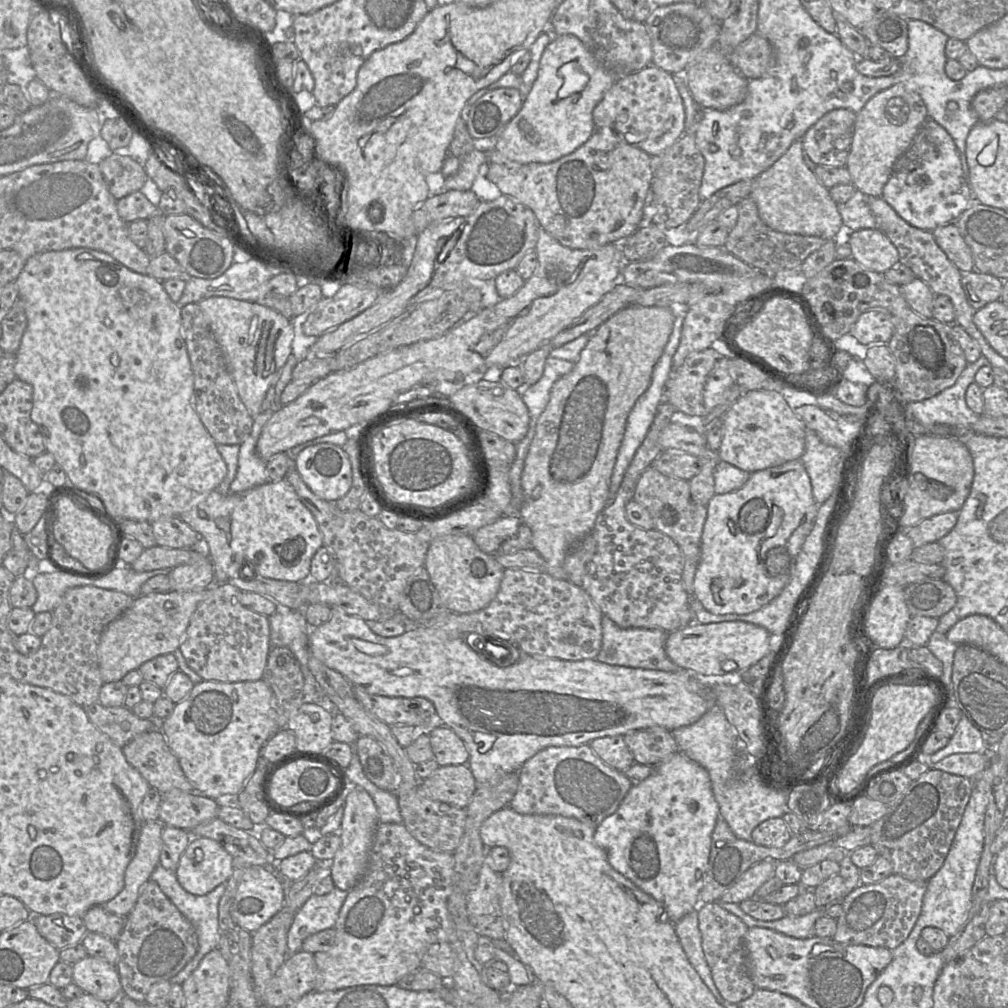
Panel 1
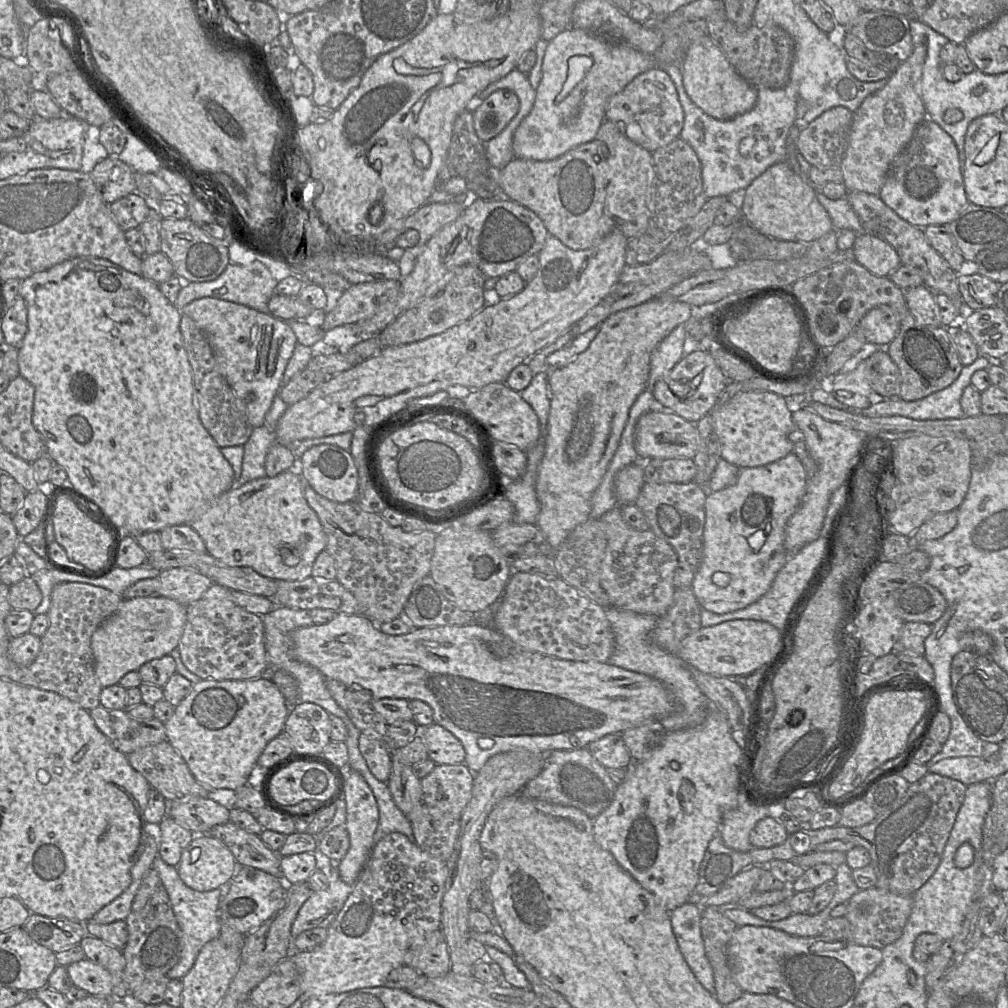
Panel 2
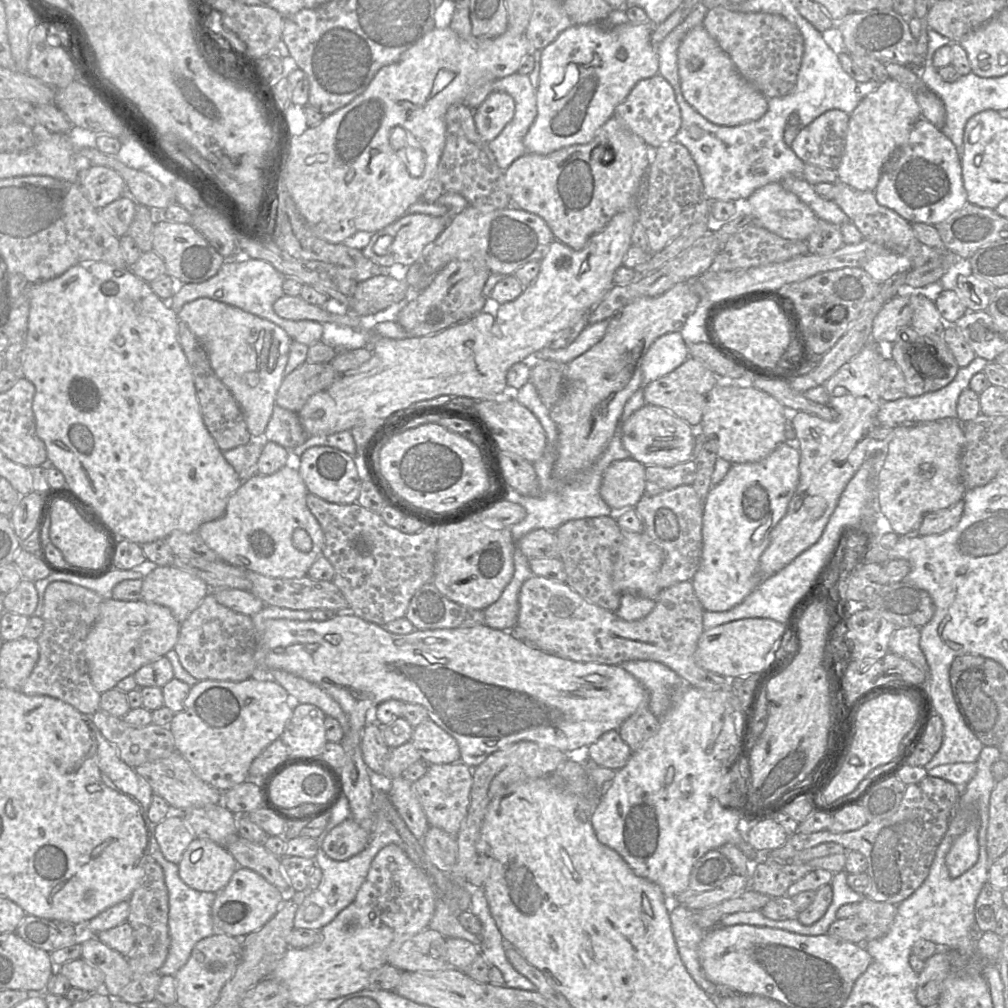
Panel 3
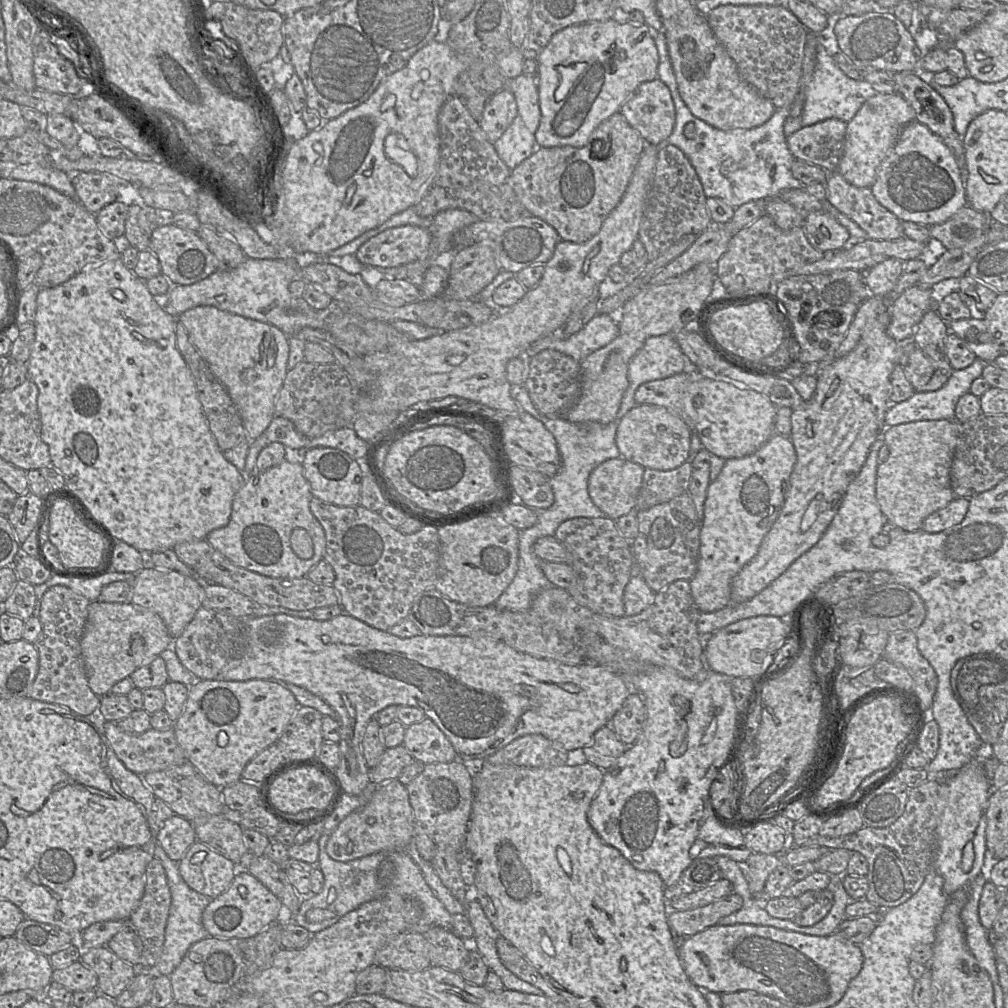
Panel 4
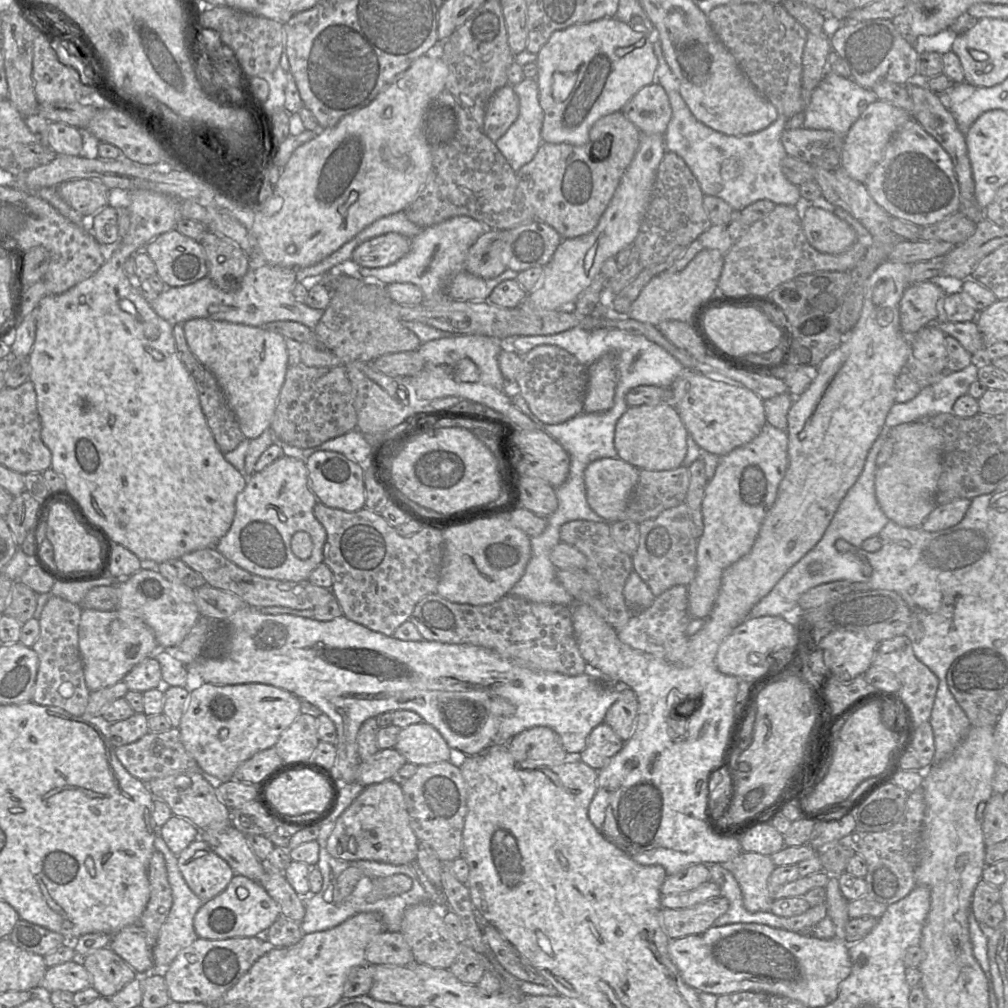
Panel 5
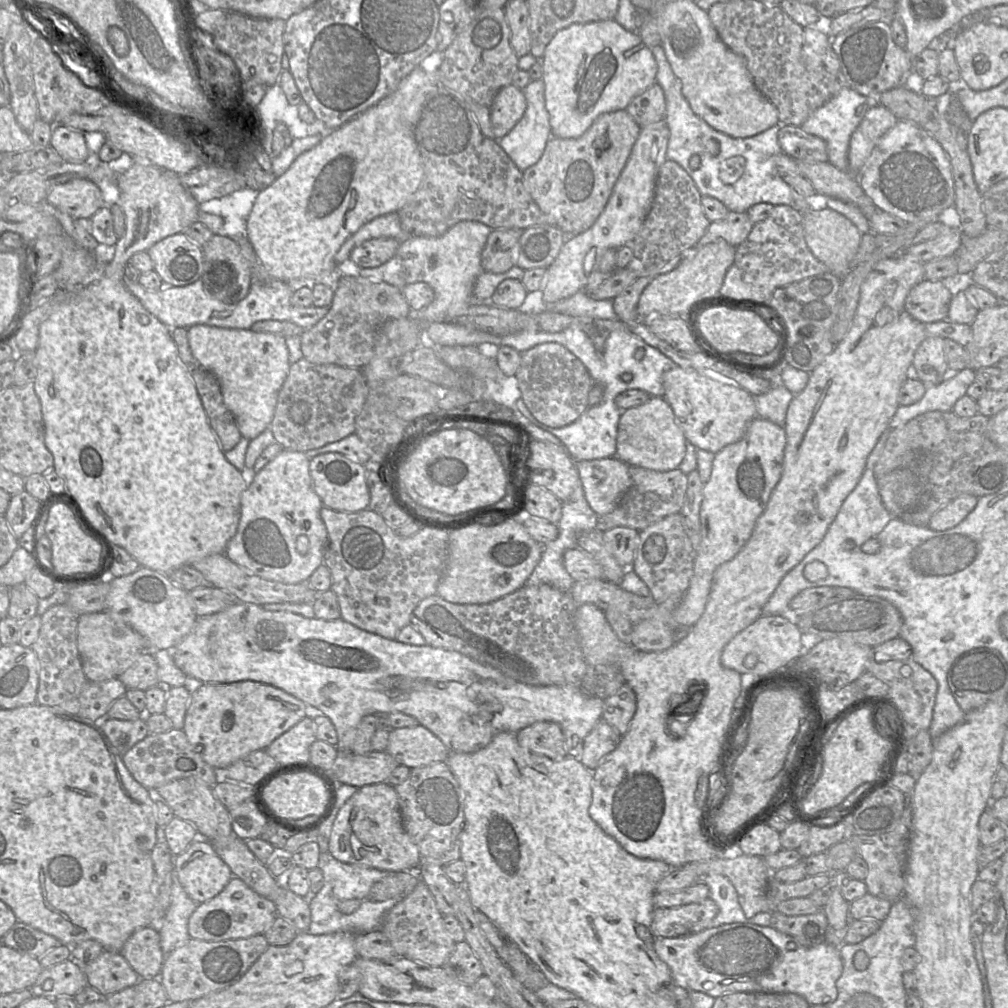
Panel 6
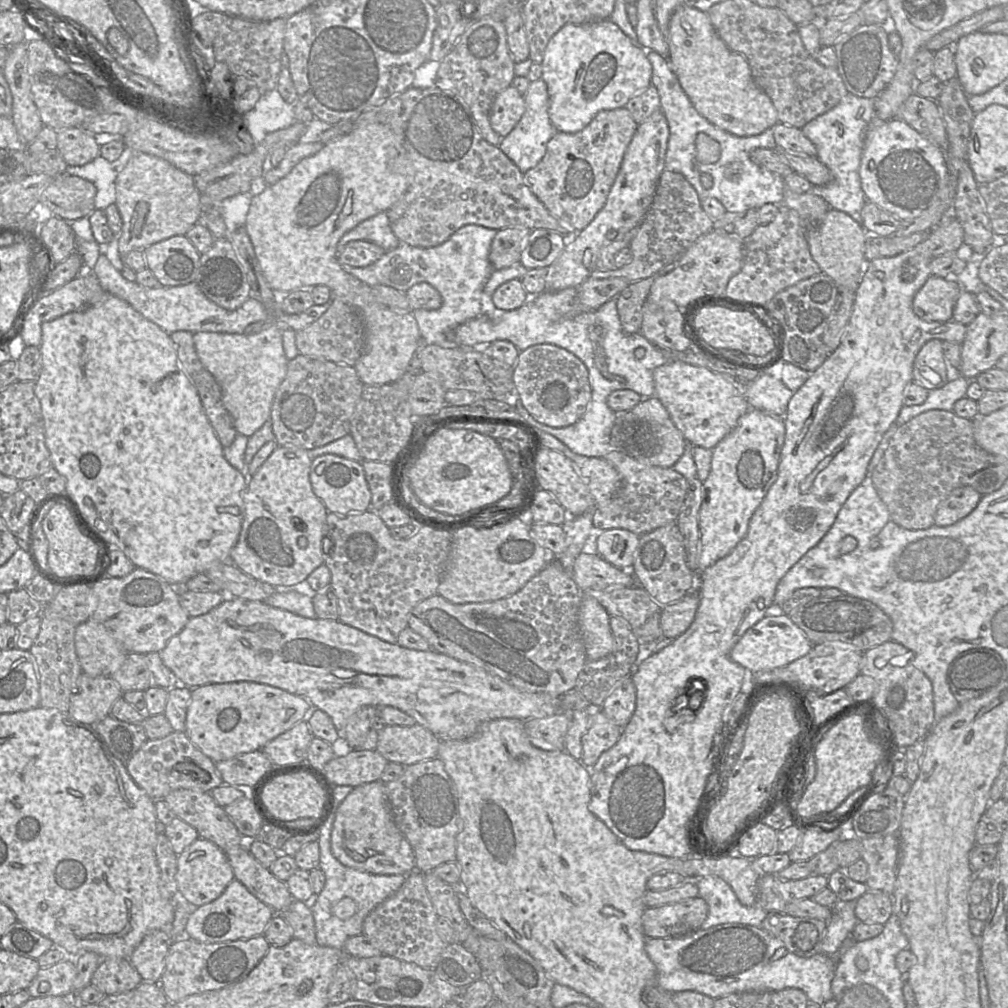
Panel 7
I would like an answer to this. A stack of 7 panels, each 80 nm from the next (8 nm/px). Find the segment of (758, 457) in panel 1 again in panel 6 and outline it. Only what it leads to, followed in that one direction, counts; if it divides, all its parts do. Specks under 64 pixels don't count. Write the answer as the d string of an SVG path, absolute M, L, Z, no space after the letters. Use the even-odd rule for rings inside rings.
M676 366L662 375L664 399L671 406L676 422L686 439L697 449L718 453L725 446L740 440L746 433L749 423L758 416L754 396L748 391L732 385L723 384L700 375L693 369Z

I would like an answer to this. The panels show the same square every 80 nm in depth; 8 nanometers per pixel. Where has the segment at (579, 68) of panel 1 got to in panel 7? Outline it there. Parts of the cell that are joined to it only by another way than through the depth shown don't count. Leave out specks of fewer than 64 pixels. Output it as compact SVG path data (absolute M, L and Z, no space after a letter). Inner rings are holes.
M610 19L563 26L549 40L541 67L541 79L547 85L550 99L550 120L556 131L570 134L583 130L602 110L624 108L633 96L651 85L652 78L652 66L646 51L634 45L621 28Z

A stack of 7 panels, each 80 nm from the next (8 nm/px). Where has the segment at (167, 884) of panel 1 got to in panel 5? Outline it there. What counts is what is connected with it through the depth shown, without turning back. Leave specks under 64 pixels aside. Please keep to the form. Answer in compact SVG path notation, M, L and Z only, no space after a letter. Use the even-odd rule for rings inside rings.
M160 834L157 835L154 844L155 850L161 852L164 856L168 881L172 889L172 907L166 921L160 929L158 940L153 948L155 968L156 970L164 970L173 962L181 950L190 946L198 939L199 936L194 928L194 918L206 901L200 899L189 888L179 870L177 855L171 852Z

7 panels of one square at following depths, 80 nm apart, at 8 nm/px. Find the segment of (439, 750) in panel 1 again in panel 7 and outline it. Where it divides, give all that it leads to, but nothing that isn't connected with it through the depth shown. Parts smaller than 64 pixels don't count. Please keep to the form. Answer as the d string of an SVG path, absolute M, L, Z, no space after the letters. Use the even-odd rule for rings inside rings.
M419 724L385 726L378 731L376 751L388 762L409 766L438 756L441 740Z

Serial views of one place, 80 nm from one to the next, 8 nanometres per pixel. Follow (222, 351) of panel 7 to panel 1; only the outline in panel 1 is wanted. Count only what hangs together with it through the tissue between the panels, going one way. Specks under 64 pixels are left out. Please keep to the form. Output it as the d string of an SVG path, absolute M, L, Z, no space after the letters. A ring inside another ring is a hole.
M224 296L204 299L198 305L221 346L241 400L255 418L261 412L267 390L271 385L276 385L291 354L295 336L291 320L260 303Z

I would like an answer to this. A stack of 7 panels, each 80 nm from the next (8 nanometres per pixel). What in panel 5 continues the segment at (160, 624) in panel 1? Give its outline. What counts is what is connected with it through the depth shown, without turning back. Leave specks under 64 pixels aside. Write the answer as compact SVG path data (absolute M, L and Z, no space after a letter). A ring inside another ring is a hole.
M83 609L79 624L79 650L90 692L122 681L134 666L153 656L158 649L153 630L130 610Z

